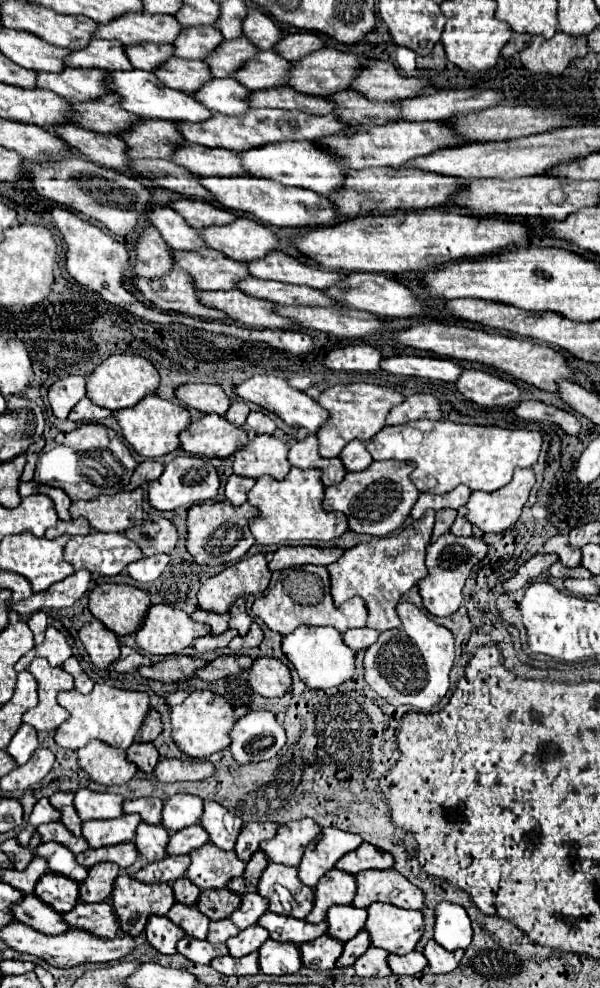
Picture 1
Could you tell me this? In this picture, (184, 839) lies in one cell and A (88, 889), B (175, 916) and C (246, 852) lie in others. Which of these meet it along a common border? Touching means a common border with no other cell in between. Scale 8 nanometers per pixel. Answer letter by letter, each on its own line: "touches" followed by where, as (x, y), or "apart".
A: apart
B: apart
C: apart

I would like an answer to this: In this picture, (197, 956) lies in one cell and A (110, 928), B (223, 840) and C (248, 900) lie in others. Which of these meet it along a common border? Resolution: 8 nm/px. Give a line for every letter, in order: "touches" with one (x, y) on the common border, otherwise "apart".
A: apart
B: apart
C: apart

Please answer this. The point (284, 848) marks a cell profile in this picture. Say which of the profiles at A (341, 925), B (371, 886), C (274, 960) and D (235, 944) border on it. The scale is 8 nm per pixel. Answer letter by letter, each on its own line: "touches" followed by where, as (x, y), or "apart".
A: apart
B: apart
C: apart
D: apart

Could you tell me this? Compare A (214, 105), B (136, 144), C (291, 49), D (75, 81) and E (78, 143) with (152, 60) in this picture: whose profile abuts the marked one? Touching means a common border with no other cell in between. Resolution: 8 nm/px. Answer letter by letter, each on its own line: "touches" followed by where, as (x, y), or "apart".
A: apart
B: apart
C: apart
D: apart
E: apart

